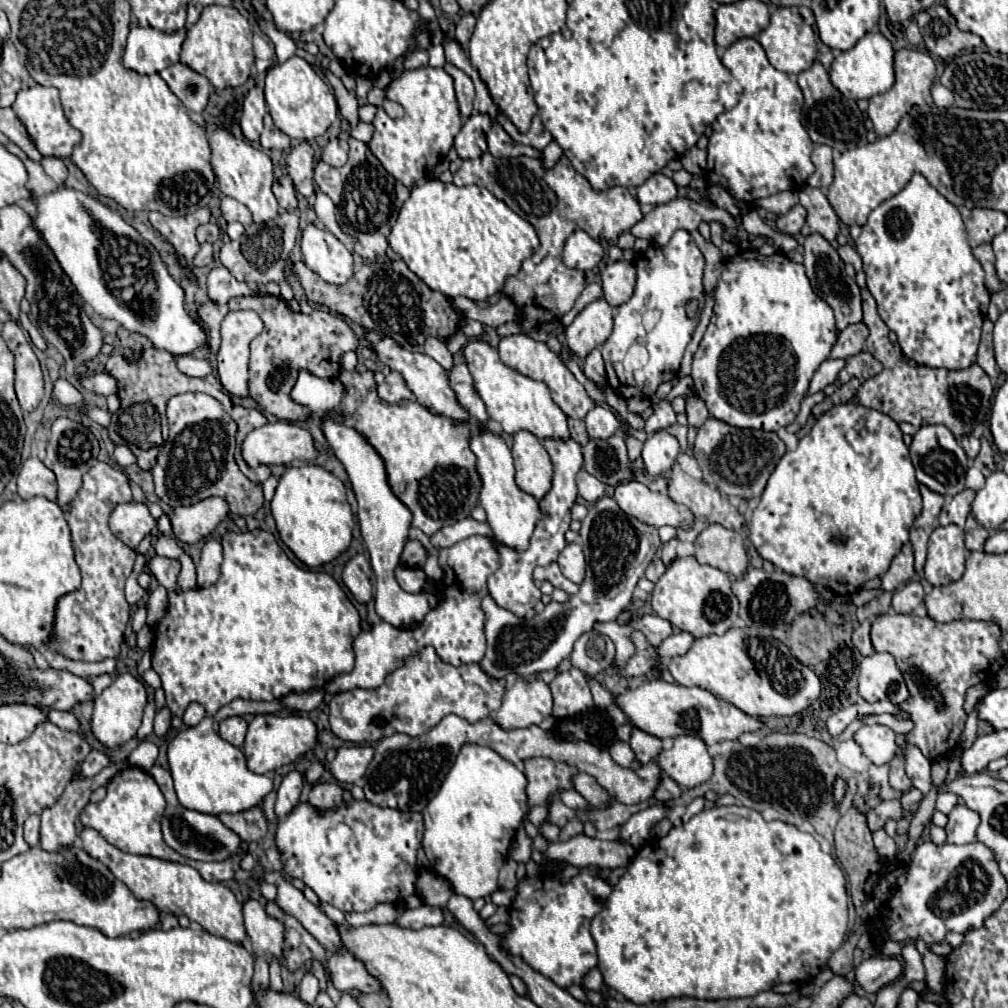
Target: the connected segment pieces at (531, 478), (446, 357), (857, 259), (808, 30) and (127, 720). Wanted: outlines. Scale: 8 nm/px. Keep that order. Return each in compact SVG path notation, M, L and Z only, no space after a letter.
M527 430L513 436L513 460L517 486L537 500L551 488L553 466L543 444Z
M427 338L425 340L425 354L437 360L445 370L453 370L453 354L447 350L445 342L437 338Z
M845 244L845 246L839 246L839 248L837 248L837 252L839 252L839 256L841 256L841 260L843 260L843 262L847 262L847 264L853 264L857 272L861 270L861 256L857 254L857 250L855 250L853 246L849 246L849 244Z
M779 6L773 14L771 14L771 22L769 26L757 36L757 42L763 46L769 62L781 70L781 72L787 72L789 76L797 76L799 72L807 70L813 60L815 60L815 54L817 54L817 46L815 46L815 32L809 24L803 22L799 10L795 6L791 8L785 8L785 6Z
M119 674L115 682L109 688L105 688L101 696L97 696L95 700L93 718L91 718L93 736L109 750L119 748L121 744L125 744L127 740L135 736L137 728L141 726L141 716L143 716L145 706L147 706L147 692L145 692L143 682L131 674Z

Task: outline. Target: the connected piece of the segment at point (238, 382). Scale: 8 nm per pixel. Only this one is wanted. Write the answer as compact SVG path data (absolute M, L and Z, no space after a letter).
M253 310L229 312L221 322L221 348L217 354L217 372L223 388L235 398L249 396L248 363L249 342L263 332L263 322Z

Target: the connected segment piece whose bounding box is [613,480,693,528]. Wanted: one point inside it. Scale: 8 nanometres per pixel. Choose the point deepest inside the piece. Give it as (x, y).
(634, 498)

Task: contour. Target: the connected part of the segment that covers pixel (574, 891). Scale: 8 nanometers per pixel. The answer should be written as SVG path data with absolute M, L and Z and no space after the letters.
M595 868L581 870L579 876L571 878L567 884L561 884L559 880L545 876L545 878L525 878L517 886L517 898L513 900L509 908L509 930L501 934L501 950L505 950L509 956L519 956L527 966L531 966L535 972L547 976L561 988L569 988L573 984L581 986L585 974L597 966L597 948L595 940L589 932L589 924L593 916L601 910L605 904L605 898L611 894L611 886L595 876Z

